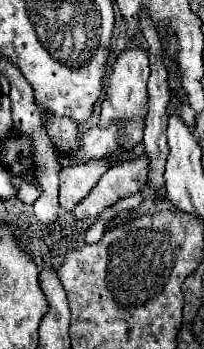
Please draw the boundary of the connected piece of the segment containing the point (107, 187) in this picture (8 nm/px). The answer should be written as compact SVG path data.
M146 156L114 164L98 180L94 190L82 202L76 204L74 210L76 220L90 220L96 214L104 212L104 208L116 204L118 198L142 190L148 182L148 174L150 174L150 160Z

